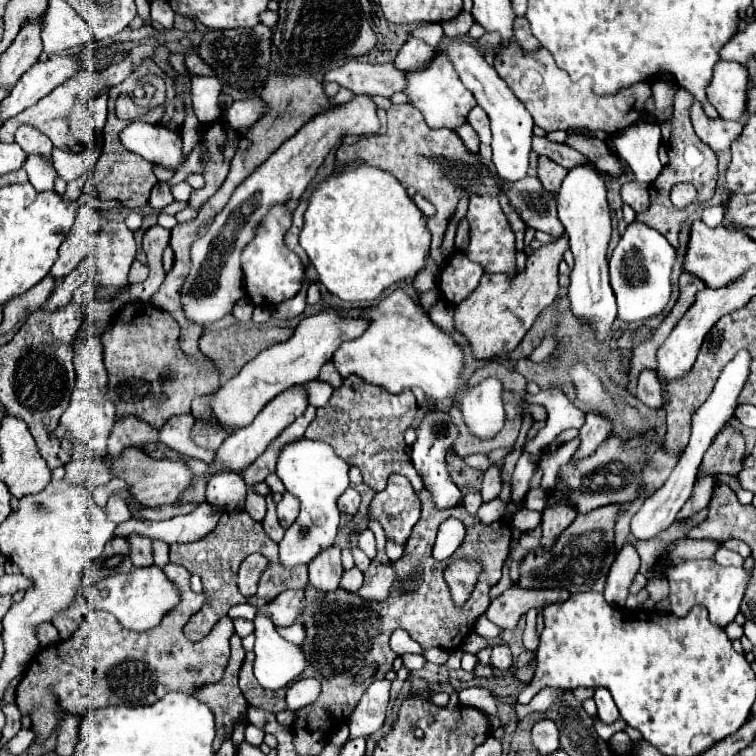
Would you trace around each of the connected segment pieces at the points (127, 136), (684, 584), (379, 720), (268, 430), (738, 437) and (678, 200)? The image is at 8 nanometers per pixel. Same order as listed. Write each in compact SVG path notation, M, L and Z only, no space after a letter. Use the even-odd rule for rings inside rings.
M133 121L119 131L117 139L125 151L137 153L147 161L163 165L165 169L177 169L183 163L181 135L161 125Z
M713 559L683 561L683 563L673 565L673 567L661 563L661 569L665 571L665 577L669 581L671 613L675 613L677 617L683 617L683 615L689 613L691 607L701 605L709 611L709 621L719 625L719 627L725 627L735 619L735 615L739 613L739 605L741 605L741 599L745 595L745 589L751 581L749 569L725 567L725 565L719 565Z
M381 679L381 681L375 681L365 691L365 695L361 697L359 705L355 707L355 711L347 721L351 729L349 737L365 737L383 727L385 709L389 703L389 685L391 685L389 681Z
M293 385L285 391L281 391L277 397L273 397L263 409L261 413L245 427L239 427L235 429L223 443L221 447L217 449L217 459L215 463L211 463L213 471L225 471L225 469L231 469L231 471L243 471L247 465L251 465L251 461L255 461L263 449L287 427L291 425L299 415L303 415L303 411L307 409L309 405L309 397L307 397L307 389L305 385Z
M733 425L725 427L713 441L713 445L707 449L705 457L703 457L703 465L699 473L729 473L729 475L737 475L743 465L743 451L745 451L745 441L741 431L737 431Z
M679 183L671 189L670 199L671 203L677 209L685 209L689 203L693 203L697 197L697 189L691 183Z

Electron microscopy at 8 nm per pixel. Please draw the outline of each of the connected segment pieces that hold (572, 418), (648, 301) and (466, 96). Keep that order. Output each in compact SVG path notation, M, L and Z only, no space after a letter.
M549 387L549 389L541 389L536 395L526 393L523 400L527 404L539 403L547 409L547 425L531 439L523 445L523 451L529 451L531 455L541 455L543 449L547 449L555 437L569 429L575 427L579 429L579 425L583 425L585 421L585 413L581 409L577 409L563 393L561 387Z
M631 223L621 235L615 251L609 259L611 287L617 297L621 323L639 323L649 317L657 317L669 303L671 297L671 271L675 265L675 249L655 229L643 223Z
M445 53L435 55L433 61L425 69L405 73L405 77L407 77L407 85L405 85L403 93L409 97L409 103L423 113L423 117L431 129L439 129L439 127L455 129L457 125L463 125L467 119L467 113L477 105L473 93L465 89L453 63L449 61L449 57Z

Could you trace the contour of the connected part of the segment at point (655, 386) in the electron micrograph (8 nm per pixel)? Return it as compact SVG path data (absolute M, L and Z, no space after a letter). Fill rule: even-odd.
M645 369L639 375L639 383L637 383L637 397L639 401L643 401L645 405L653 407L653 409L661 409L661 383L657 379L657 375L651 369Z

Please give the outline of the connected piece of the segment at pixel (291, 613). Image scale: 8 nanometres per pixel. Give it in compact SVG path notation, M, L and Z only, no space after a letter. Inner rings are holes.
M289 589L279 593L273 601L259 607L257 615L269 617L275 627L289 627L299 619L299 613L303 611L303 601L305 601L305 591Z

